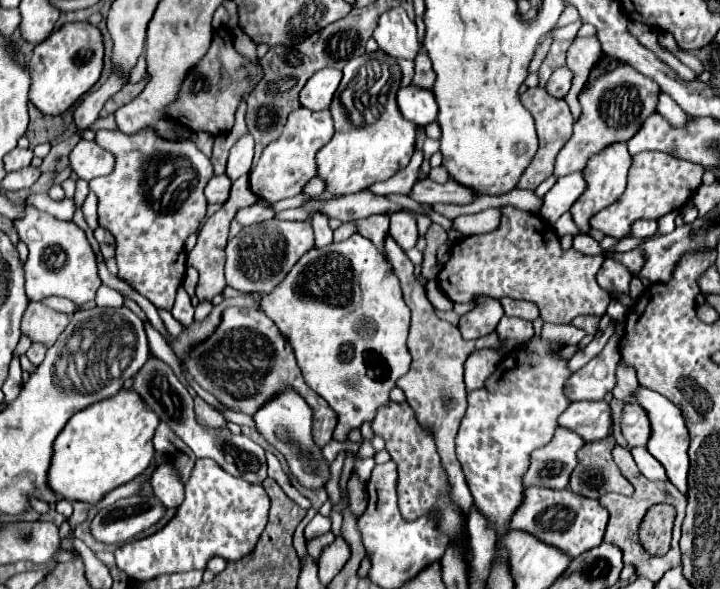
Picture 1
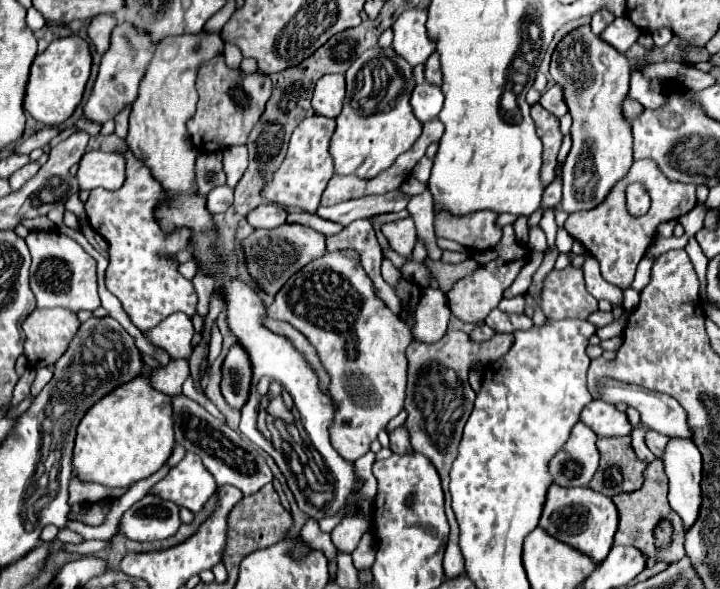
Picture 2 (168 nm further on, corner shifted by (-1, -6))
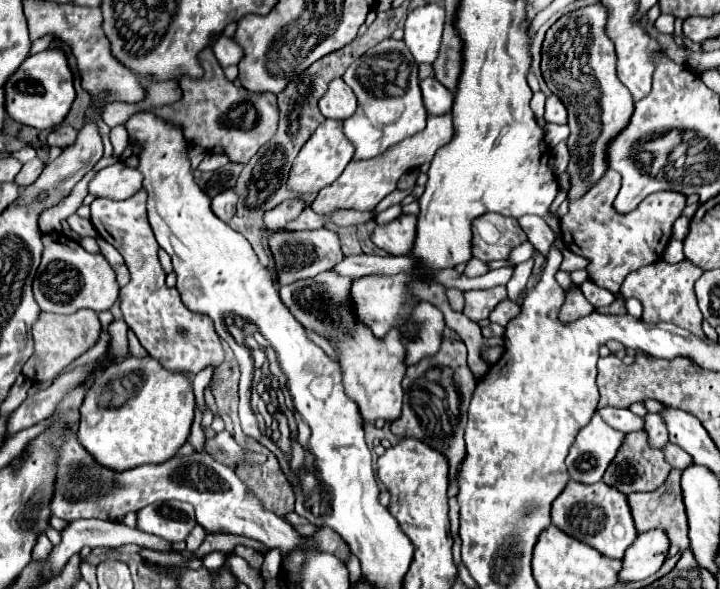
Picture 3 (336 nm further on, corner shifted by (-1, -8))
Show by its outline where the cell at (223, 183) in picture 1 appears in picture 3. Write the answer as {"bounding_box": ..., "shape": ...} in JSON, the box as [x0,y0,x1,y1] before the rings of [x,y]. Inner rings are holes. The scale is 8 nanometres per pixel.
{"bounding_box":[211,189,237,221],"shape":[[[233,189],[225,191],[225,193],[219,193],[217,197],[213,197],[211,201],[211,209],[213,213],[221,219],[221,221],[229,221],[235,213],[235,205],[237,205],[237,195]]]}

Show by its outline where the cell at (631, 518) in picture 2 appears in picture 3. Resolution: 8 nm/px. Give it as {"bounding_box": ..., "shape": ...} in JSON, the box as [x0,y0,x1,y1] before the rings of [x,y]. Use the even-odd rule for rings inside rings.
{"bounding_box":[627,469,689,551],"shape":[[[671,469],[669,477],[661,487],[649,493],[629,493],[627,501],[633,513],[633,521],[637,525],[637,533],[645,533],[649,529],[663,529],[665,535],[669,537],[671,545],[677,545],[679,551],[689,549],[689,537],[687,537],[687,517],[685,517],[685,507],[681,499],[681,487],[679,487],[681,471]]]}

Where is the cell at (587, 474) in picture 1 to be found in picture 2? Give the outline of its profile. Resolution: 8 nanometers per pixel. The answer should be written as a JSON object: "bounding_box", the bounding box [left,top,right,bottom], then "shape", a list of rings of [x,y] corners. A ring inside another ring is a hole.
{"bounding_box":[589,435,647,497],"shape":[[[631,435],[603,437],[599,439],[597,445],[601,451],[601,463],[589,487],[609,497],[617,493],[637,491],[643,485],[643,473],[647,469],[647,461],[637,459],[631,447]]]}

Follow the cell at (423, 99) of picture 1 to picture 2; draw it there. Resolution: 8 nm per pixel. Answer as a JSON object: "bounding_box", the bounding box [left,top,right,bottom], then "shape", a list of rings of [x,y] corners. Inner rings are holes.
{"bounding_box":[411,81,445,123],"shape":[[[423,81],[413,91],[411,107],[413,107],[413,113],[417,113],[417,119],[421,123],[427,123],[439,115],[439,111],[443,109],[443,101],[445,97],[441,87]]]}

